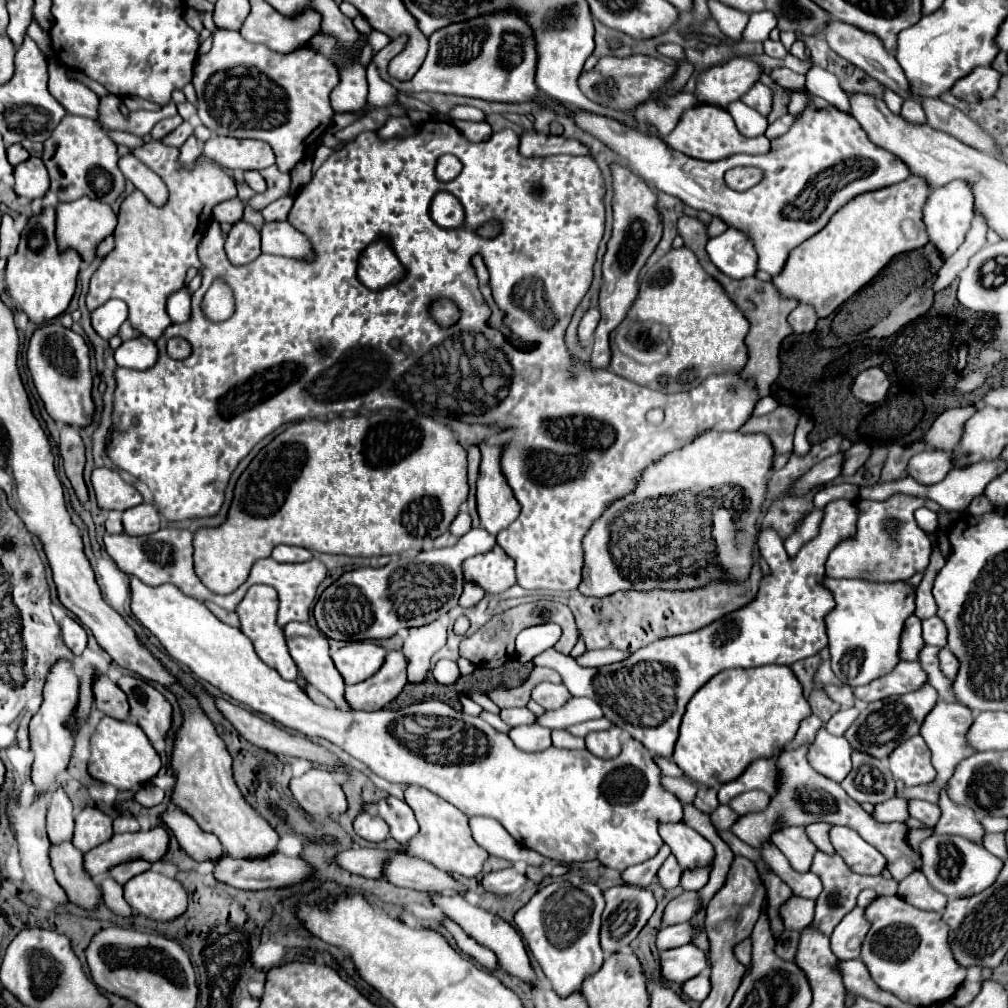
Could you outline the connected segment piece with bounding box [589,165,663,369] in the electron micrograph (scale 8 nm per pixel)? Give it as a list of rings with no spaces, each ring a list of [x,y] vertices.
[[[613,165],[613,233],[607,243],[607,253],[603,257],[603,285],[599,293],[599,309],[601,321],[595,329],[593,353],[589,365],[593,369],[605,369],[611,361],[609,333],[627,317],[639,293],[639,271],[647,263],[649,255],[655,251],[661,241],[663,227],[659,227],[659,211],[657,211],[657,195],[645,185],[645,181],[633,175],[627,167]]]

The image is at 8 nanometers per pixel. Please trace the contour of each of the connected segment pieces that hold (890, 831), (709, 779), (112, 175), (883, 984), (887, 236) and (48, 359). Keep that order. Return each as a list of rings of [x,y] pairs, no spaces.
[[[801,745],[797,749],[783,751],[779,755],[779,759],[777,759],[777,771],[779,771],[777,795],[771,797],[765,811],[741,815],[735,821],[735,825],[731,827],[731,831],[747,845],[761,851],[763,845],[771,839],[771,835],[777,829],[785,829],[791,825],[809,825],[809,823],[817,823],[817,821],[825,821],[825,823],[833,823],[833,825],[847,825],[847,827],[853,827],[857,833],[861,833],[861,837],[865,841],[869,841],[873,847],[877,847],[887,857],[887,863],[889,863],[887,867],[897,883],[903,881],[913,871],[919,871],[923,861],[921,861],[919,853],[907,843],[909,827],[905,823],[875,821],[867,811],[863,811],[861,805],[853,803],[853,799],[849,799],[849,795],[845,795],[845,791],[841,791],[839,783],[825,779],[809,765],[807,749],[809,749],[809,745]]]
[[[763,665],[755,669],[727,669],[717,673],[711,681],[707,681],[687,703],[687,711],[683,715],[679,727],[679,739],[675,743],[673,761],[683,771],[683,777],[691,783],[707,785],[719,789],[723,783],[729,783],[741,775],[755,759],[771,759],[781,753],[781,749],[791,743],[797,733],[801,719],[811,715],[811,707],[803,697],[801,685],[793,671],[787,665]]]
[[[67,115],[53,135],[45,141],[43,163],[51,175],[51,191],[57,193],[59,201],[75,201],[79,197],[91,197],[111,205],[125,193],[127,179],[119,169],[117,145],[109,139],[105,131],[93,119],[81,119],[77,115]]]
[[[893,895],[877,897],[865,909],[865,915],[871,921],[871,929],[861,947],[861,961],[881,989],[917,1007],[931,1007],[955,995],[965,981],[967,969],[949,955],[949,927],[945,927],[941,913],[921,911]]]
[[[911,175],[909,179],[899,181],[899,183],[895,183],[895,185],[889,185],[889,187],[883,187],[883,189],[875,189],[875,191],[867,191],[867,193],[861,193],[861,195],[853,197],[849,203],[845,203],[845,205],[831,217],[831,221],[827,223],[825,229],[821,229],[817,235],[813,235],[811,239],[807,239],[805,243],[801,243],[801,247],[795,247],[795,249],[791,251],[791,255],[789,255],[789,259],[787,259],[787,265],[785,265],[783,273],[777,275],[777,277],[773,277],[775,287],[777,287],[783,295],[793,295],[793,297],[799,299],[801,303],[813,305],[813,307],[817,309],[817,315],[819,315],[819,317],[831,315],[841,303],[845,303],[845,301],[847,301],[851,295],[855,295],[863,285],[867,285],[867,283],[869,283],[869,281],[871,281],[871,279],[873,279],[873,277],[891,261],[891,257],[899,255],[899,253],[907,253],[907,251],[911,251],[911,249],[921,249],[921,247],[925,247],[925,245],[929,243],[927,231],[925,231],[925,223],[923,223],[923,205],[925,205],[925,201],[927,201],[929,193],[931,193],[931,187],[925,183],[925,179],[913,177],[913,175]]]
[[[55,321],[39,327],[33,333],[27,349],[27,365],[33,375],[37,393],[55,423],[87,427],[93,421],[95,403],[91,397],[93,377],[89,367],[89,347],[81,335],[65,329],[61,323]]]

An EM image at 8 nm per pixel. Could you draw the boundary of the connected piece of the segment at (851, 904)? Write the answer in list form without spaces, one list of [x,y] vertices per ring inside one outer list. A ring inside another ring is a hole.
[[[817,853],[813,859],[813,873],[817,873],[823,881],[823,891],[815,901],[815,919],[811,923],[813,929],[817,929],[823,935],[831,935],[831,931],[835,929],[835,925],[849,913],[855,909],[855,899],[863,889],[875,889],[879,895],[885,895],[891,891],[891,883],[887,883],[887,879],[883,879],[881,875],[873,877],[873,875],[857,875],[853,873],[845,863],[837,861],[831,865],[831,855],[827,853]]]

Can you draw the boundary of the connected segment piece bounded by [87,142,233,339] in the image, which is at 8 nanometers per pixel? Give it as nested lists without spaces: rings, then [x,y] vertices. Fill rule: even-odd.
[[[148,142],[131,151],[141,163],[145,163],[149,169],[153,169],[161,179],[167,183],[171,197],[165,207],[155,207],[147,201],[147,197],[141,191],[135,191],[133,195],[125,197],[119,211],[119,223],[115,229],[115,249],[103,259],[101,267],[91,277],[89,293],[87,293],[87,307],[93,311],[95,307],[103,305],[109,299],[121,299],[129,307],[127,321],[135,331],[149,339],[159,339],[163,331],[171,325],[171,319],[165,315],[165,299],[169,293],[185,286],[187,270],[190,267],[201,269],[201,261],[197,257],[197,245],[203,237],[203,231],[211,225],[213,219],[213,207],[221,201],[229,199],[229,191],[233,191],[233,179],[217,165],[213,165],[209,159],[201,157],[193,169],[185,169],[181,163],[177,163],[179,149],[167,147],[167,145],[156,145],[156,142]]]

